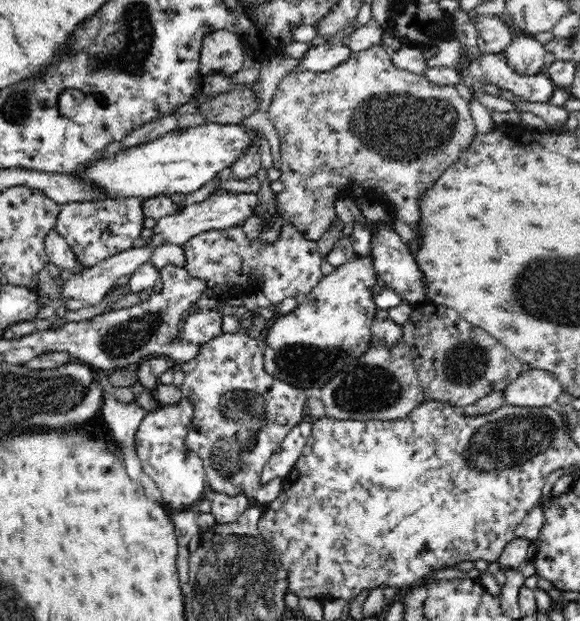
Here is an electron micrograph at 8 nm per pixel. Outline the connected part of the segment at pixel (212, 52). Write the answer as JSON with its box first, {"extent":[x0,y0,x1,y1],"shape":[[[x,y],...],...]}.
{"extent":[200,34,247,75],"shape":[[[208,34],[203,39],[200,53],[200,73],[206,75],[230,75],[243,67],[247,53],[238,36]]]}

